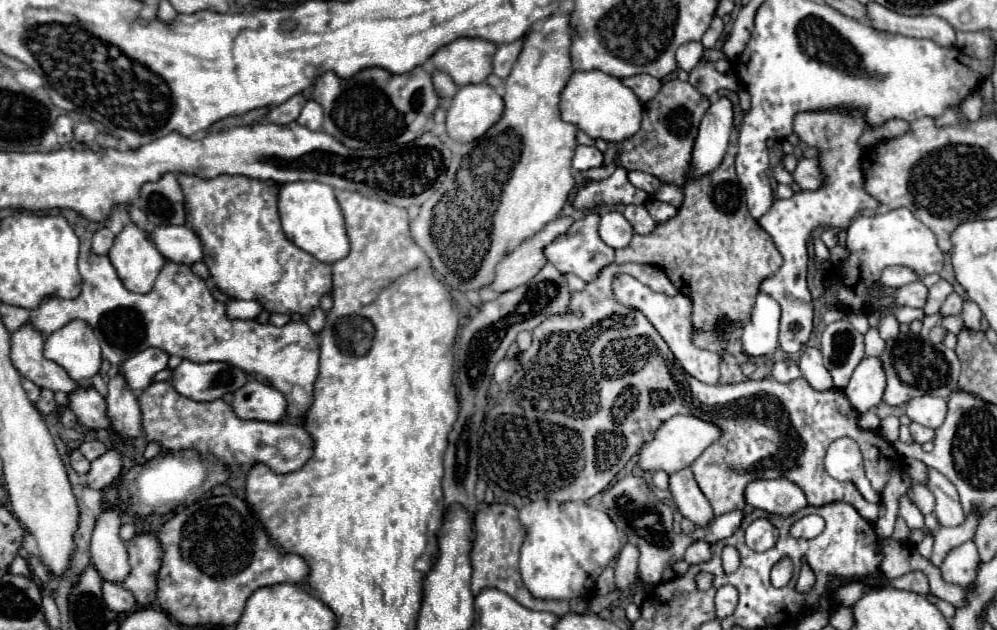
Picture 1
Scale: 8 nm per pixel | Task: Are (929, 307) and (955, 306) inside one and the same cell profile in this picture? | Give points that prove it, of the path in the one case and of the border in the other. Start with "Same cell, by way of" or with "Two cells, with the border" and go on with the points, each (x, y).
Two cells, with the border (939, 313), (940, 308), (944, 303), (944, 300), (946, 300), (946, 298), (953, 291)

